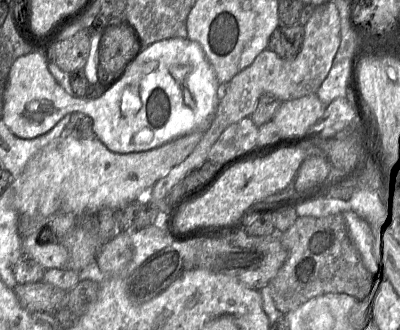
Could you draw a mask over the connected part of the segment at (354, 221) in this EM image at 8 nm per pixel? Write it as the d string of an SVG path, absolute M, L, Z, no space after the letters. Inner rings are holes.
M353 211L341 214L344 217L350 238L362 255L366 267L371 271L379 271L376 244L369 223Z

